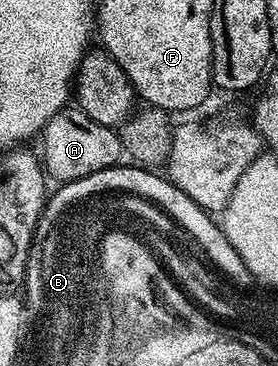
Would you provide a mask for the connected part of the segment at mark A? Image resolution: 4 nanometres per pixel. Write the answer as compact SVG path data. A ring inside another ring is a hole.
M77 108L57 110L42 131L41 142L40 158L44 163L45 173L53 181L55 178L55 183L58 184L80 180L89 173L117 166L124 154L121 137L111 127L96 124L96 120Z

